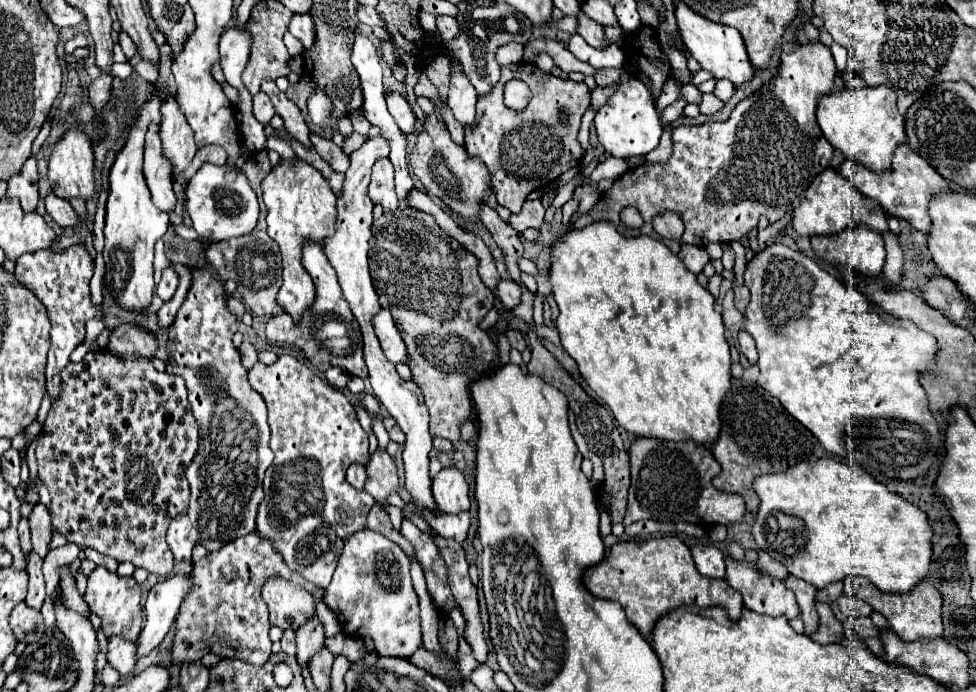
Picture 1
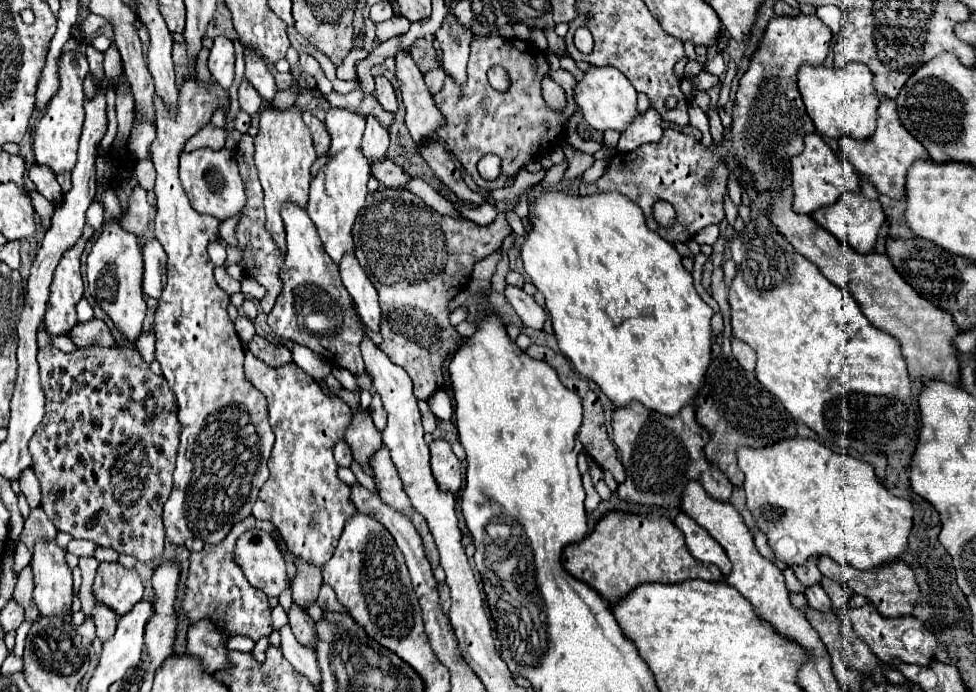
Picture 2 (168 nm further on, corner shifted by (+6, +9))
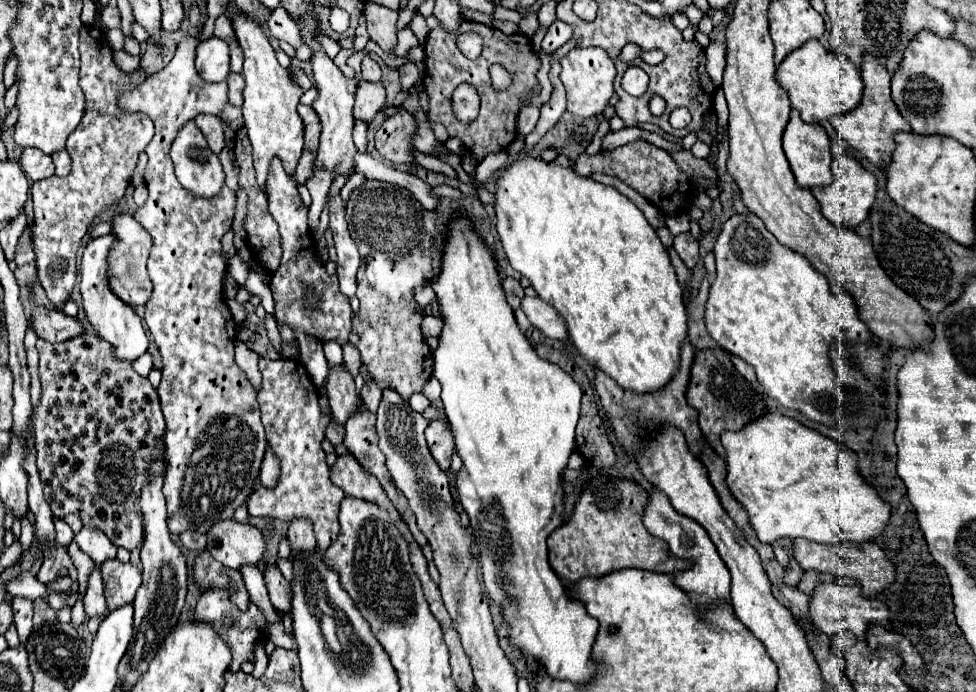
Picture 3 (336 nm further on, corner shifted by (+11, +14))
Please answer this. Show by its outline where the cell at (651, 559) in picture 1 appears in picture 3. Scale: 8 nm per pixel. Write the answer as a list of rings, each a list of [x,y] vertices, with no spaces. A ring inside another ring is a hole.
[[[610,474],[590,476],[582,486],[572,516],[548,536],[548,562],[558,578],[574,584],[580,578],[598,578],[620,568],[640,568],[662,574],[690,568],[690,562],[676,560],[668,552],[668,544],[644,528],[642,508],[646,498],[648,494],[638,482]]]

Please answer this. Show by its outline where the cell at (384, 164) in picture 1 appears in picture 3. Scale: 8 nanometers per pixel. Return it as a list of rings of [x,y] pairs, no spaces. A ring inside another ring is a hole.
[[[358,80],[356,86],[356,102],[354,102],[354,118],[364,122],[374,120],[378,110],[386,106],[386,90],[382,82],[366,82]]]

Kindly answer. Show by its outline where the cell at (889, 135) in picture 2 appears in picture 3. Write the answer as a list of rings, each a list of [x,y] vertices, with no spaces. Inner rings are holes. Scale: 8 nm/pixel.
[[[864,52],[862,56],[862,80],[864,80],[864,92],[860,104],[846,114],[838,114],[830,118],[830,123],[838,135],[850,146],[854,146],[858,152],[862,152],[874,166],[886,168],[890,154],[894,150],[894,134],[904,130],[910,132],[910,124],[900,116],[896,104],[890,98],[890,72],[884,68],[880,60],[876,60],[872,54]]]

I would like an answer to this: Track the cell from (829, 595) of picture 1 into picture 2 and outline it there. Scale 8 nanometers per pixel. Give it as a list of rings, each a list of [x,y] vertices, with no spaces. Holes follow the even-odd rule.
[[[809,561],[809,565],[803,565],[803,567],[793,567],[795,569],[795,575],[797,579],[805,585],[805,587],[811,587],[811,585],[817,585],[821,581],[821,571],[817,569],[817,561]]]

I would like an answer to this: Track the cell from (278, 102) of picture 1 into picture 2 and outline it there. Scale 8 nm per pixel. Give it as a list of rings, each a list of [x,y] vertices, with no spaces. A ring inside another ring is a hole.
[[[245,49],[245,79],[259,91],[259,95],[267,101],[271,101],[277,95],[277,85],[275,77],[267,69],[265,61],[253,53],[251,49]]]

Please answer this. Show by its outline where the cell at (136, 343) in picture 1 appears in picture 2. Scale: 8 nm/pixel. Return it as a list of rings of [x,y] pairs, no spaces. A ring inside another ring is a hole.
[[[91,319],[87,323],[77,323],[77,327],[73,327],[73,331],[69,335],[79,347],[89,347],[89,345],[115,347],[117,345],[109,327],[101,319]]]

